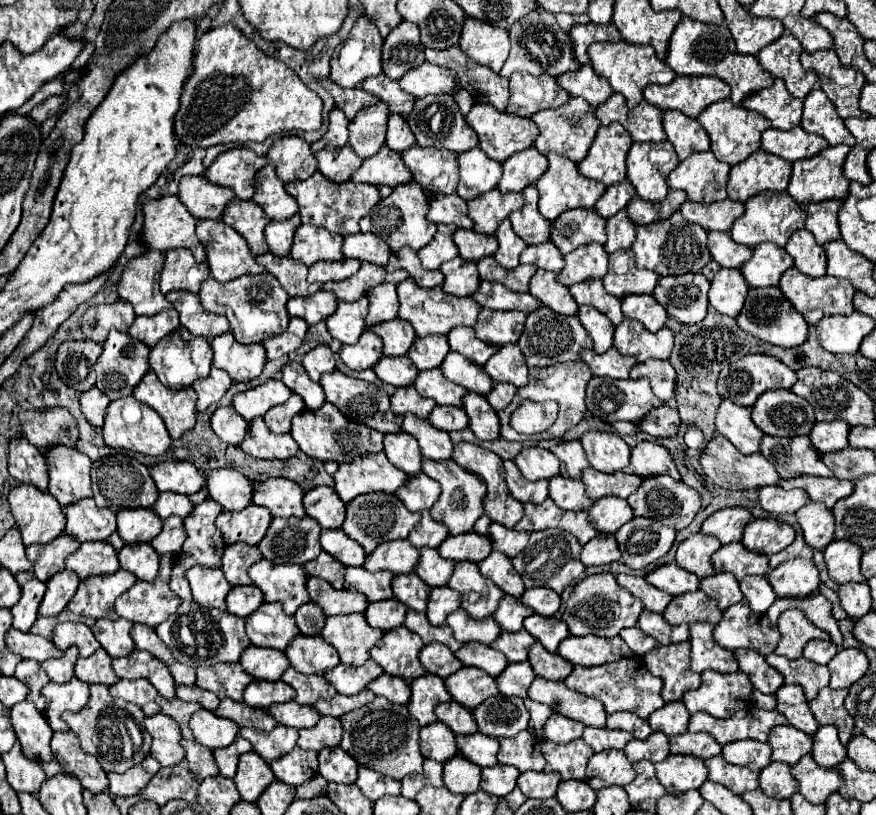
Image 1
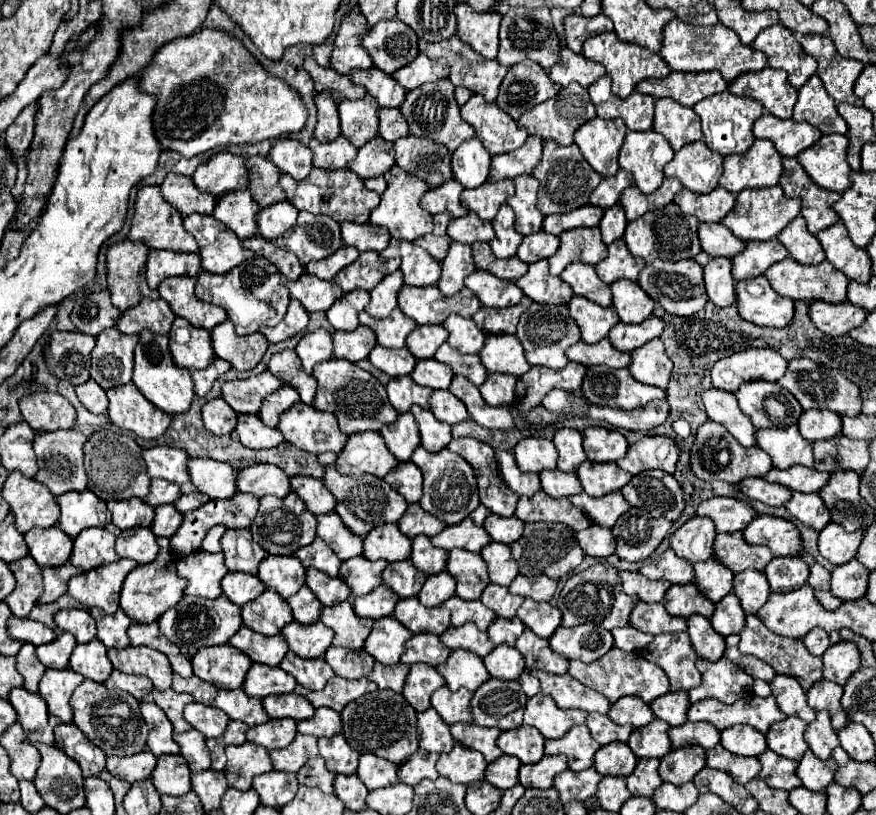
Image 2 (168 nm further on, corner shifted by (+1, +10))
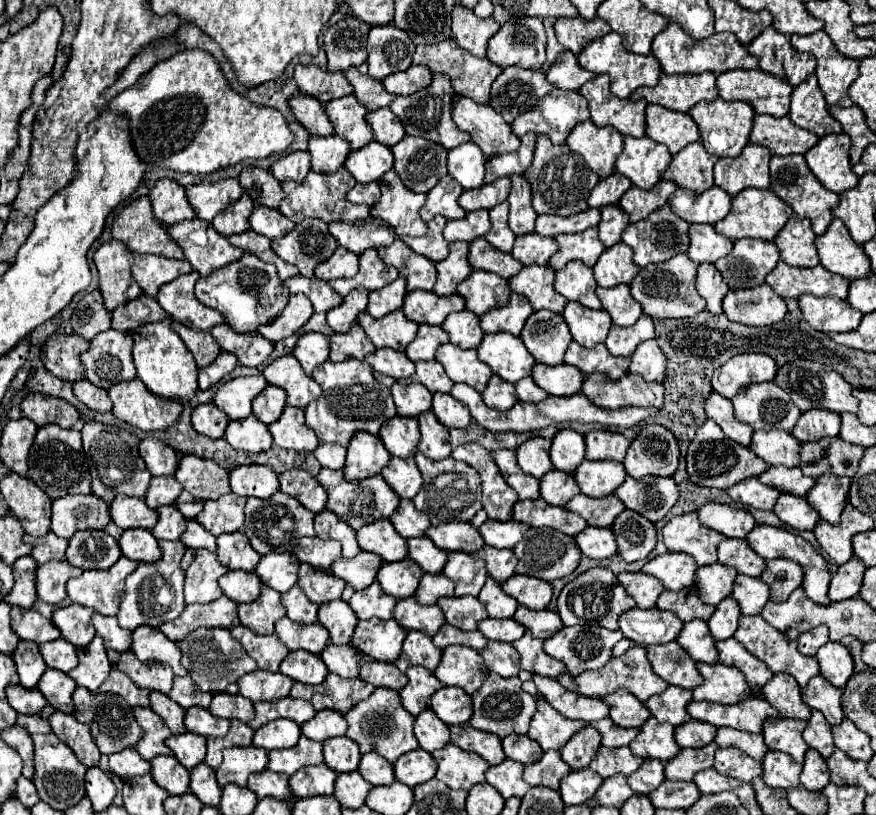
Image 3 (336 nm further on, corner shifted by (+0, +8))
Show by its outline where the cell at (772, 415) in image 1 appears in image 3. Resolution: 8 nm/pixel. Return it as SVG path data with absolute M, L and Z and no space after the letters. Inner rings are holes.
M774 382L748 384L732 398L736 420L750 424L754 430L786 430L790 432L800 418L800 410L788 392Z

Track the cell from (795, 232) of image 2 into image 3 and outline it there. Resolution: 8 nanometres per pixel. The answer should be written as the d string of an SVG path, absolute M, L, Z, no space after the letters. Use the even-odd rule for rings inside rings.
M790 218L790 222L780 230L774 244L780 250L780 256L790 266L812 268L820 264L818 250L816 250L816 234L810 228L808 218Z

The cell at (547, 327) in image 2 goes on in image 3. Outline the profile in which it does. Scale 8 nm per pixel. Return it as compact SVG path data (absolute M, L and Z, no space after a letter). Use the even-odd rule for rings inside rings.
M550 310L532 312L522 328L520 338L536 362L548 366L564 364L564 352L572 342L564 316Z

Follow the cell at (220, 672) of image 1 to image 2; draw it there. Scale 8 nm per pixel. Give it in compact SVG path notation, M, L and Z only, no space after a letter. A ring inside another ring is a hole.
M223 644L197 650L191 664L197 678L207 680L217 688L235 690L243 686L245 674L253 662L235 646Z

